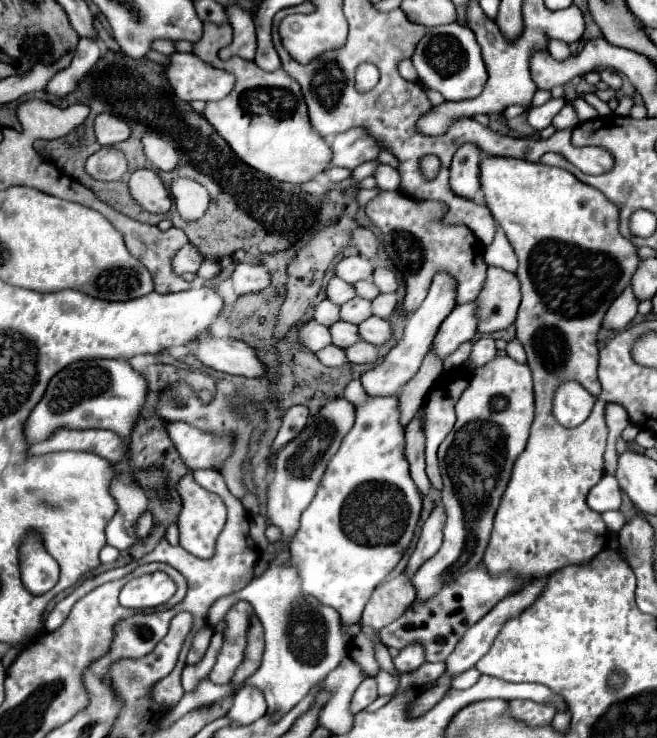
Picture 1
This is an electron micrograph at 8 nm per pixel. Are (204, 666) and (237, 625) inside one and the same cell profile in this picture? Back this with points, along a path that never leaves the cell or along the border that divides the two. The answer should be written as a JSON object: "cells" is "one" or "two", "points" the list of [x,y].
{"cells":"two","points":[[207,679],[220,655],[223,646],[223,633]]}

